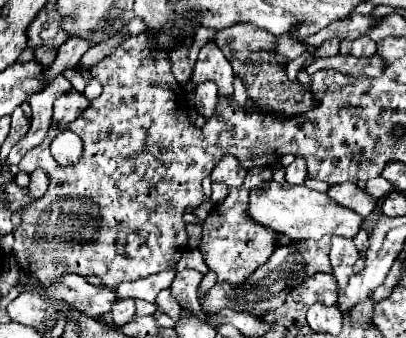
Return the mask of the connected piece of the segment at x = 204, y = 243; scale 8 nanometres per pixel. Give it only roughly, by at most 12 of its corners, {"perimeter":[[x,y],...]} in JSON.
{"perimeter":[[250,169],[202,223],[202,251],[218,283],[244,283],[274,251],[276,231],[246,217]]}

